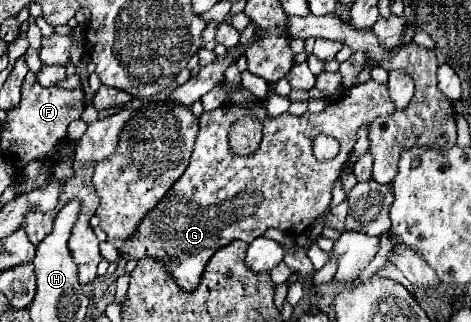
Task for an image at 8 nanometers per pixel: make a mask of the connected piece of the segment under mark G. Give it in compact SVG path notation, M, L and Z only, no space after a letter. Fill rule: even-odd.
M368 80L350 88L342 100L328 104L320 114L306 112L292 116L284 112L272 118L266 114L264 100L258 100L254 106L224 104L212 112L204 112L186 172L174 182L158 206L142 218L134 236L118 246L120 258L160 260L174 282L190 294L198 288L212 254L232 240L250 244L268 228L288 230L292 234L306 232L328 210L332 186L356 144L360 126L378 116L388 116L394 110L388 86ZM246 114L262 122L264 138L252 156L232 156L228 152L228 130ZM318 134L328 134L340 142L340 152L334 160L318 162L314 158L312 142Z

